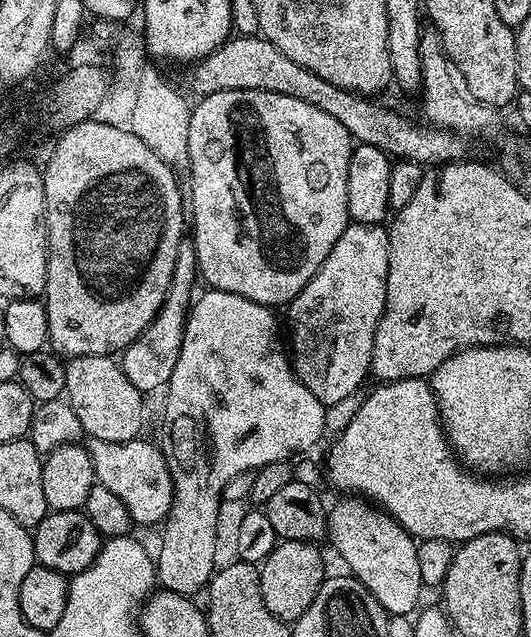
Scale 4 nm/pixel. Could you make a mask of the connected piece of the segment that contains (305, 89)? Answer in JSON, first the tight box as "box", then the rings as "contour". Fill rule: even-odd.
{"box":[190,34,463,165],"contour":[[[261,34],[238,35],[227,39],[211,55],[193,64],[191,71],[194,72],[190,75],[190,87],[198,97],[221,91],[284,93],[288,97],[308,101],[308,105],[316,105],[316,109],[324,109],[328,117],[336,117],[336,121],[348,129],[351,140],[376,145],[376,149],[385,151],[395,160],[407,159],[423,165],[441,165],[463,158],[463,136],[433,125],[413,127],[404,116],[394,111],[385,111],[380,104],[374,103],[378,101],[373,98],[359,97],[351,91],[344,91],[330,81],[316,77],[302,65],[296,65],[292,57],[284,57],[284,53],[263,39]]]}

